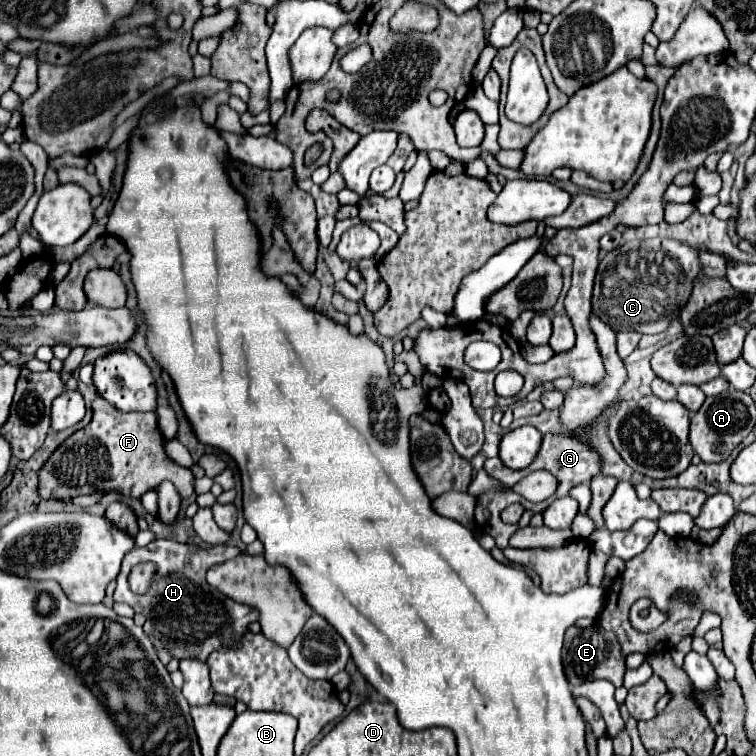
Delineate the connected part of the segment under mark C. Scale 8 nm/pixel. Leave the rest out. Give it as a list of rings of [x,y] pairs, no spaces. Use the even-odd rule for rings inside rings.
[[[672,238],[636,240],[636,248],[626,246],[626,256],[620,248],[614,248],[600,260],[594,280],[592,312],[614,332],[666,332],[670,322],[688,304],[700,272],[702,260],[698,250]]]

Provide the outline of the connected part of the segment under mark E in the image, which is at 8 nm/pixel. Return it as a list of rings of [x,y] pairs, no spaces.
[[[578,626],[568,628],[564,638],[564,648],[562,648],[562,664],[570,686],[604,678],[604,680],[610,680],[616,688],[620,688],[626,672],[624,656],[620,654],[620,644],[616,642],[616,634],[600,628],[578,628]]]

